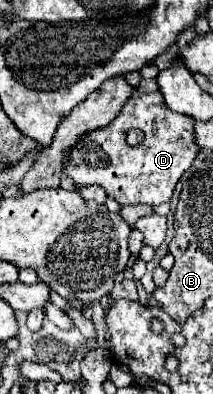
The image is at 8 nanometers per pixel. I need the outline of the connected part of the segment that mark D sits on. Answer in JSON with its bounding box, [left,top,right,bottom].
[66,91,196,207]

